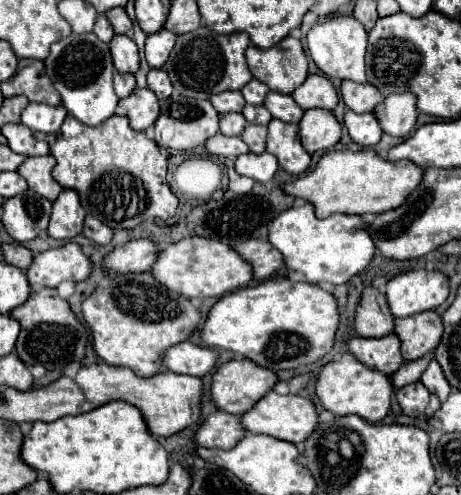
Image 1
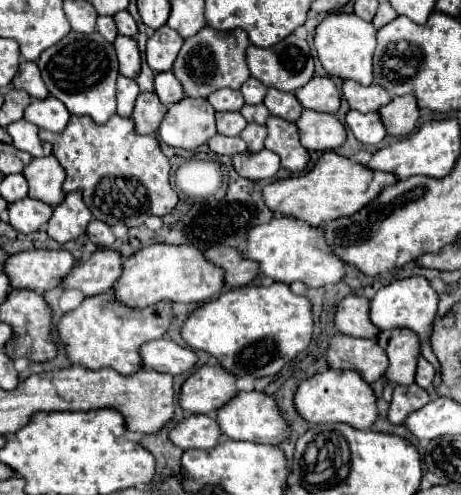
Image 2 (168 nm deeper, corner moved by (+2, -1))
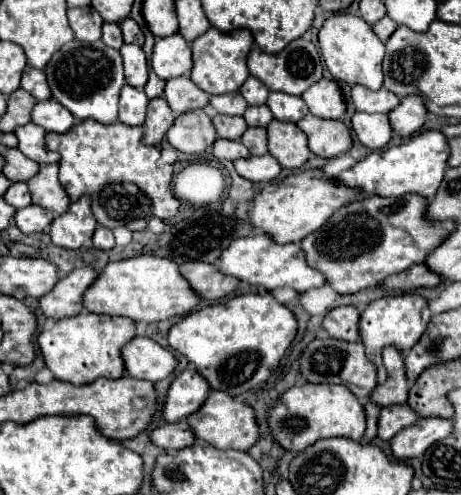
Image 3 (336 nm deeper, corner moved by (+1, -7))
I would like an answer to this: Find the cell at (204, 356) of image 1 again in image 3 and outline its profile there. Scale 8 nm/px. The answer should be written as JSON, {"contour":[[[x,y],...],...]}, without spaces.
{"contour":[[[135,337],[123,349],[123,361],[127,375],[153,383],[173,375],[177,367],[175,355],[149,337]]]}

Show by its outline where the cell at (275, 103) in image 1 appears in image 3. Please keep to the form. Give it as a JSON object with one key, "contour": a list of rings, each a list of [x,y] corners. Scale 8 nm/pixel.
{"contour":[[[275,91],[269,95],[267,107],[271,109],[271,113],[277,121],[297,123],[299,119],[303,119],[307,115],[307,105],[301,97],[293,97],[293,95],[287,95],[281,91]]]}

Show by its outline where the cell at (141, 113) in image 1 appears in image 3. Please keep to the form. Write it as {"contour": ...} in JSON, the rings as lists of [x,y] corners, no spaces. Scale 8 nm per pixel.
{"contour":[[[163,97],[151,99],[147,105],[147,119],[145,119],[145,145],[159,145],[167,133],[167,129],[173,125],[173,111],[169,109],[167,101]]]}

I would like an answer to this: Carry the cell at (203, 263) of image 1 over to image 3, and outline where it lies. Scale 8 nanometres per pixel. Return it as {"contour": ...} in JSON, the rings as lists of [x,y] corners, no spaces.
{"contour":[[[137,255],[125,261],[109,263],[83,295],[83,305],[91,313],[119,315],[145,323],[183,317],[199,303],[201,297],[195,295],[191,285],[183,279],[183,275],[179,275],[179,265],[173,259],[155,255]]]}

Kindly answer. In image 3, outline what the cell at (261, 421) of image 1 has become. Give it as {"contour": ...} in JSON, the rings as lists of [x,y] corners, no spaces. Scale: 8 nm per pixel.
{"contour":[[[211,391],[207,403],[201,407],[201,411],[189,415],[189,425],[195,433],[197,439],[217,447],[217,449],[239,449],[239,451],[249,451],[259,441],[259,425],[257,417],[251,405],[235,401],[235,397],[227,395],[225,391]]]}

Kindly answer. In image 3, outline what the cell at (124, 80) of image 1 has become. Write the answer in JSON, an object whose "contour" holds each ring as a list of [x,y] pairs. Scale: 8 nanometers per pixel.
{"contour":[[[125,85],[119,97],[119,121],[125,125],[143,125],[147,103],[149,99],[141,89]]]}

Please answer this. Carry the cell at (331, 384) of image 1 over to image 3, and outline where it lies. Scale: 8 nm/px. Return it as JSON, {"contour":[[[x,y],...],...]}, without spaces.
{"contour":[[[305,383],[301,387],[291,387],[279,397],[273,409],[269,409],[269,425],[275,441],[283,449],[299,453],[323,437],[347,437],[359,441],[365,433],[365,409],[343,385]]]}

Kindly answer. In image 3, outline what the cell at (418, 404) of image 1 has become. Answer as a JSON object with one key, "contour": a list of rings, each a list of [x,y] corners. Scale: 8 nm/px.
{"contour":[[[391,405],[391,407],[383,407],[381,415],[379,415],[379,437],[383,441],[393,439],[403,427],[413,425],[419,419],[419,415],[407,405]]]}

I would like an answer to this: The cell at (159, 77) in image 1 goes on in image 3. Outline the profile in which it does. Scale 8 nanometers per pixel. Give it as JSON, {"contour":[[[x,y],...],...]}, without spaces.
{"contour":[[[189,77],[169,79],[165,83],[163,97],[167,99],[167,103],[175,115],[199,109],[199,107],[209,103],[209,95],[205,91],[201,91],[195,83],[191,83]]]}

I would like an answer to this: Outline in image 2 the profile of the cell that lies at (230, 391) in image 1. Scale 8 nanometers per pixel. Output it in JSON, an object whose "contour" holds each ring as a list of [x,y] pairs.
{"contour":[[[202,365],[182,383],[178,403],[188,413],[212,415],[236,395],[234,381],[236,377],[230,377],[220,365]]]}

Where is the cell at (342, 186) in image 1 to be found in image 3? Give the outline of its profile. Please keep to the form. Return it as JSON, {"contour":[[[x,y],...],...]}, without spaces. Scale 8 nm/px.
{"contour":[[[307,169],[285,177],[277,185],[267,185],[259,195],[255,195],[253,207],[249,211],[249,221],[281,245],[299,243],[303,237],[317,231],[339,207],[353,203],[359,197],[361,191],[355,191],[353,187],[343,187],[323,169]]]}

